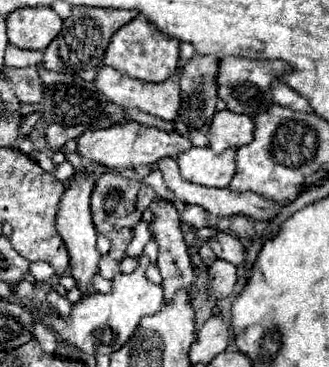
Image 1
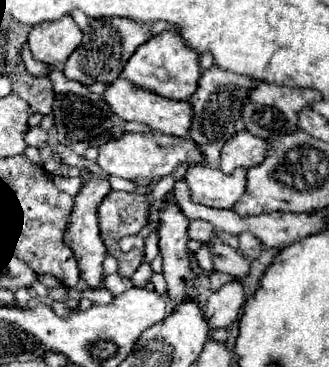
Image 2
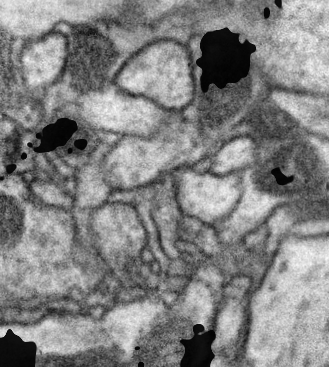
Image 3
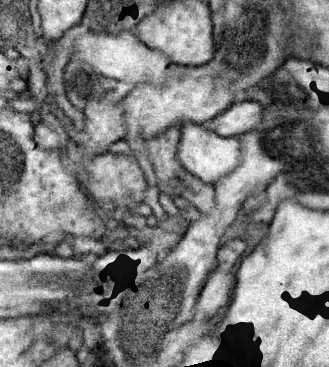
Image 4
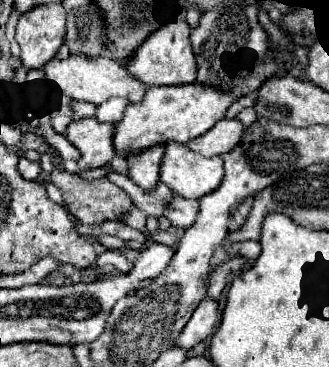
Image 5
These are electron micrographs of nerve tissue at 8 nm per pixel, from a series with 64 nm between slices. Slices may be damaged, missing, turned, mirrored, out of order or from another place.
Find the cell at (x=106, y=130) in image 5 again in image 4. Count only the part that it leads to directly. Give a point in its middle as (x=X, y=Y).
(x=101, y=124)

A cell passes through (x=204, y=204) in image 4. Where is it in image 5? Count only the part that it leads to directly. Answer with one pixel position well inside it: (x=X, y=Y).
(x=184, y=213)

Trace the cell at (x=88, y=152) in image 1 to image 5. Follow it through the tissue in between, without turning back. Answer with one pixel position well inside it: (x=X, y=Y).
(x=182, y=114)

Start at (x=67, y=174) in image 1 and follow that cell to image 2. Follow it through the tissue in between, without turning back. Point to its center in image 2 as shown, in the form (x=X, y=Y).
(x=71, y=186)

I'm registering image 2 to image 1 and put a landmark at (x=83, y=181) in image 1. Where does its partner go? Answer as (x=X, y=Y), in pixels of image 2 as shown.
(x=96, y=196)

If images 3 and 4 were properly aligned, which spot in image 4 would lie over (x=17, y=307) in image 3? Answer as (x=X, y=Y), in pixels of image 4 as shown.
(x=10, y=245)

